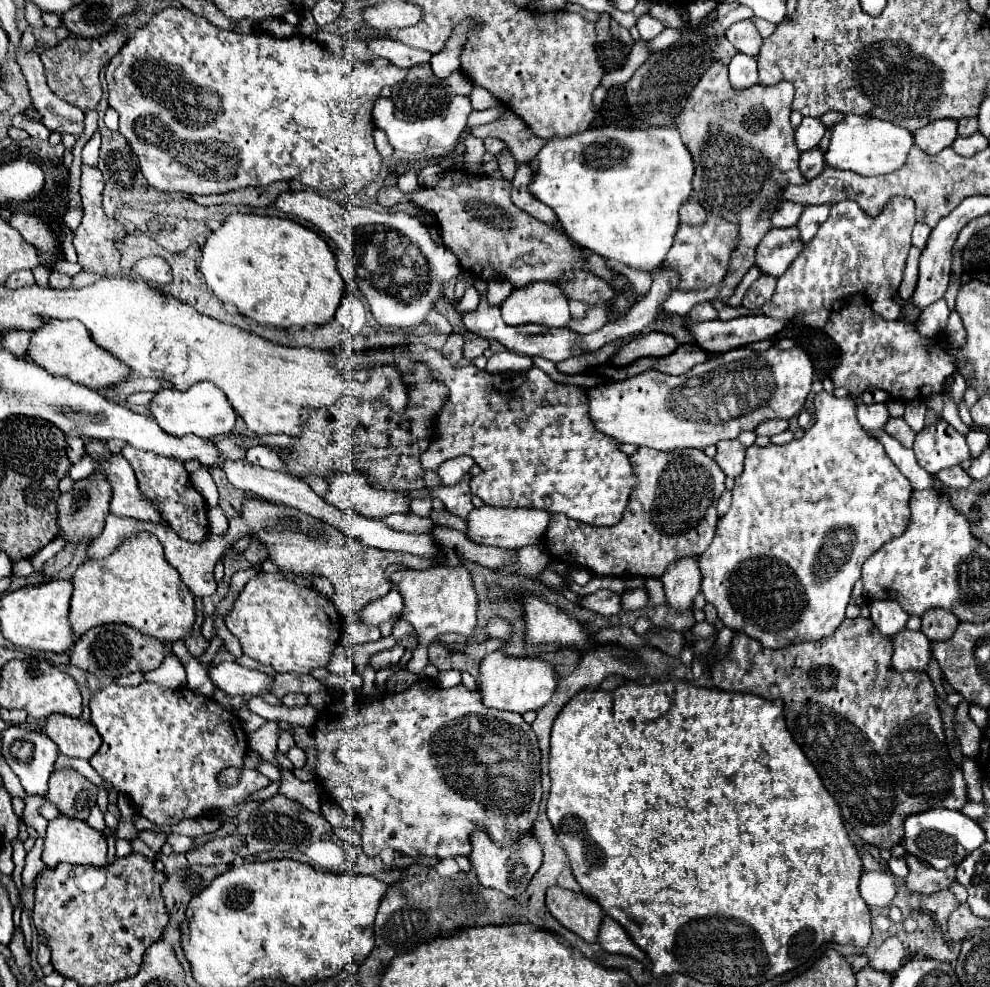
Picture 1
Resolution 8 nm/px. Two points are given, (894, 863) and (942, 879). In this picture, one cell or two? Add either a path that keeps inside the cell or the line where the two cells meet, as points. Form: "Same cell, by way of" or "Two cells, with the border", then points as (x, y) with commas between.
Two cells, with the border (905, 858), (909, 867), (909, 873), (905, 879)

